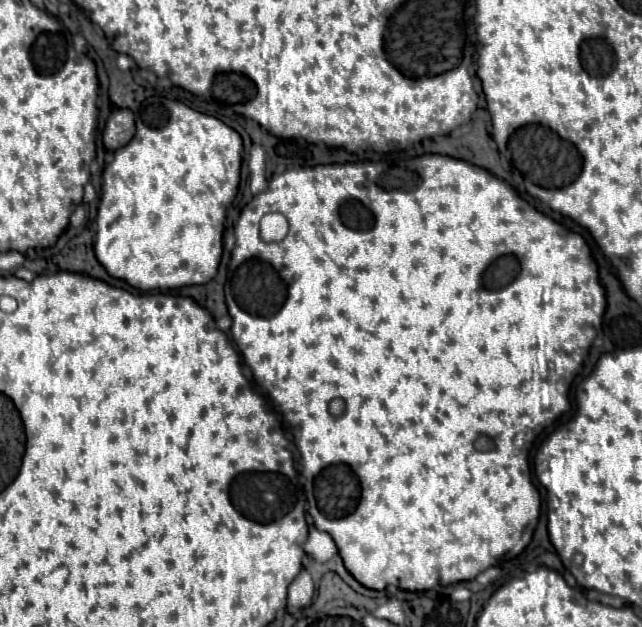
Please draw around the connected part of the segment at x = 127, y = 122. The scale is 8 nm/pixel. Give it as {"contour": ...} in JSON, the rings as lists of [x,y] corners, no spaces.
{"contour":[[[126,108],[114,110],[104,126],[102,132],[102,142],[106,146],[106,150],[116,152],[118,148],[126,146],[134,136],[134,118],[132,112]]]}

